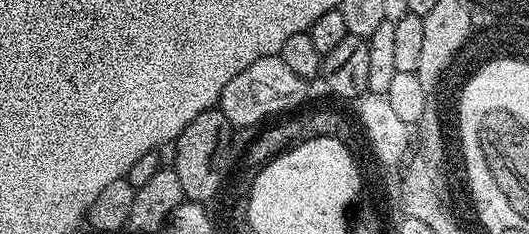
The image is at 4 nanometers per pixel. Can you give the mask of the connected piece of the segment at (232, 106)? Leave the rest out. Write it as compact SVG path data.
M270 55L261 57L261 61L253 61L249 69L241 69L241 73L237 73L237 77L233 77L233 81L229 81L225 89L221 89L217 107L225 113L232 128L255 126L258 128L272 117L279 117L302 108L306 104L303 102L307 99L307 87L309 87L308 80L297 77L297 73L293 73L293 69L289 69L289 65L285 65L285 61L281 61L278 55Z

